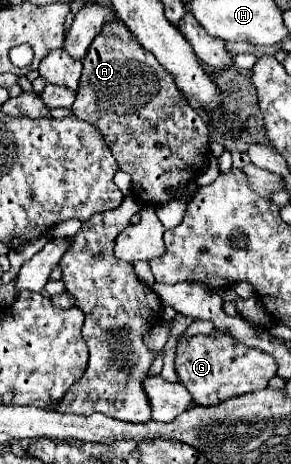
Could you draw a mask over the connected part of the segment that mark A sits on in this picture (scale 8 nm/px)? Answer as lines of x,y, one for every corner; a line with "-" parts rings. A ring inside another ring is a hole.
111,21
103,25
101,33
89,47
87,57
83,59
83,75
73,103
73,115
89,125
101,129
105,143
111,147
113,157
119,163
119,169
131,175
133,193
145,205
161,205
171,199
171,191
187,181
197,179
209,157
209,129
201,115
191,109
183,93
179,93
175,79
159,65
155,55
145,51
137,37
123,25
123,21

